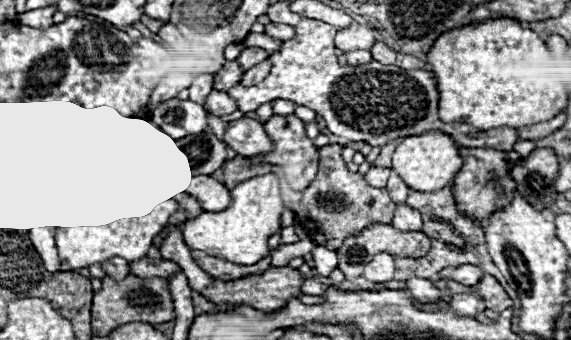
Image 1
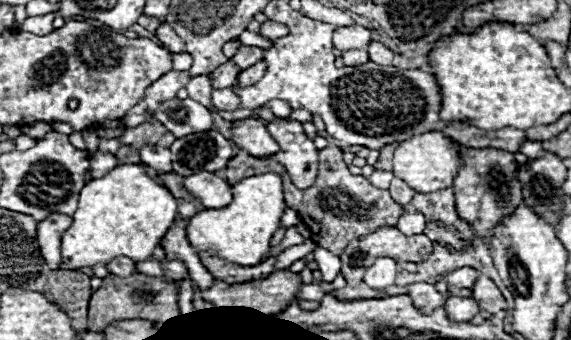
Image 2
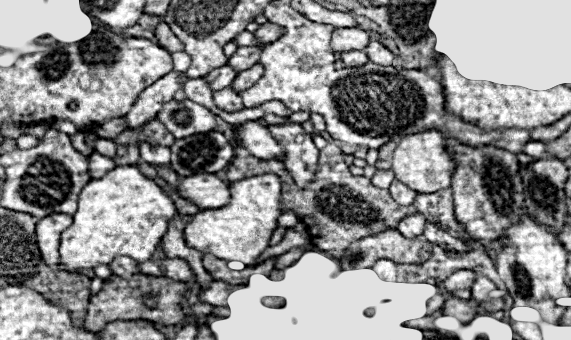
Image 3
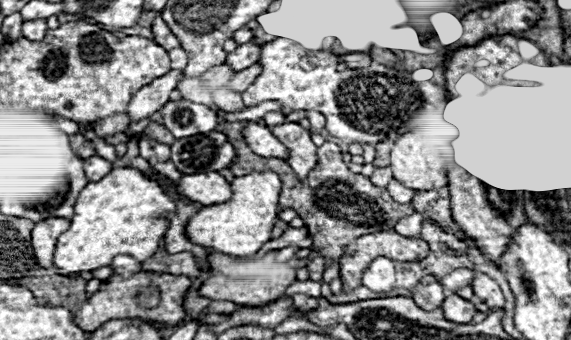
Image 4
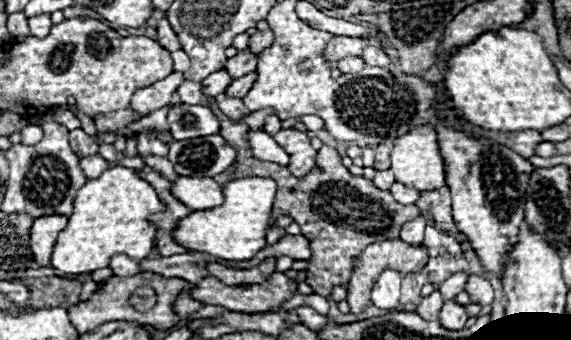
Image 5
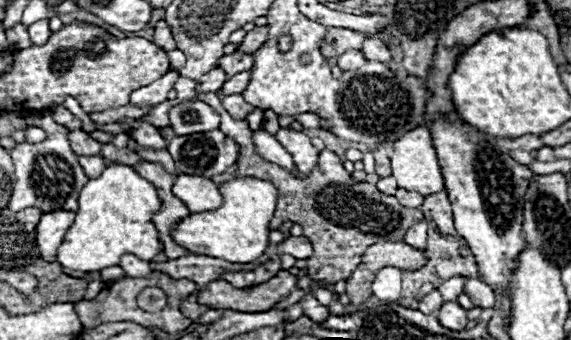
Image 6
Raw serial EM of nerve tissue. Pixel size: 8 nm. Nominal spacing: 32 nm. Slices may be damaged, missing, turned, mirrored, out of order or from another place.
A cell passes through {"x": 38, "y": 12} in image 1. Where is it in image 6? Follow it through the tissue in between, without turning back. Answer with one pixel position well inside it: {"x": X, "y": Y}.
{"x": 39, "y": 33}

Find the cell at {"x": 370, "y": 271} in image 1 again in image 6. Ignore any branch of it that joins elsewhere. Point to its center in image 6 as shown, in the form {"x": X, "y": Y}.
{"x": 387, "y": 286}

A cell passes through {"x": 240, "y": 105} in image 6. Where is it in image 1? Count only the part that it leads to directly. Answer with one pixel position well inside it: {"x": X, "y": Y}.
{"x": 218, "y": 103}

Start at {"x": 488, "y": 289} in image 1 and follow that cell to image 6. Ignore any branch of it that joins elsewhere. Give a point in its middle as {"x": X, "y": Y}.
{"x": 482, "y": 296}

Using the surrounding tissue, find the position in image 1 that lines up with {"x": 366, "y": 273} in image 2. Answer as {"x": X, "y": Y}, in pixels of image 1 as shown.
{"x": 365, "y": 270}

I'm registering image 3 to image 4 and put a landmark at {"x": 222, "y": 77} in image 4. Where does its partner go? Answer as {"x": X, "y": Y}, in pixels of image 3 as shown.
{"x": 223, "y": 80}

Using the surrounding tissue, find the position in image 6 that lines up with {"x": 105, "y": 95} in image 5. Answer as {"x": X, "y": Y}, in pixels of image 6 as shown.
{"x": 103, "y": 96}

